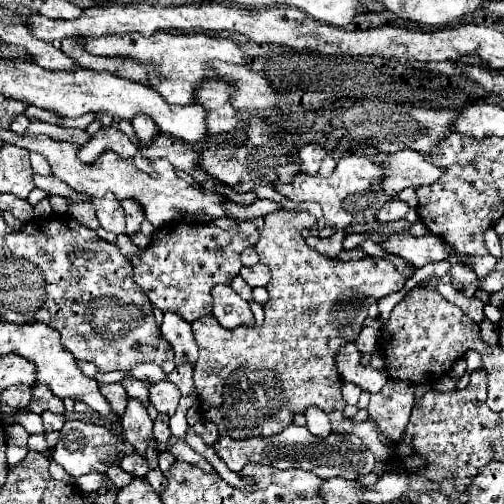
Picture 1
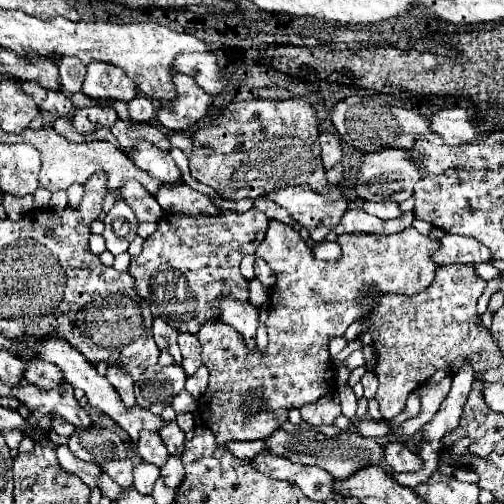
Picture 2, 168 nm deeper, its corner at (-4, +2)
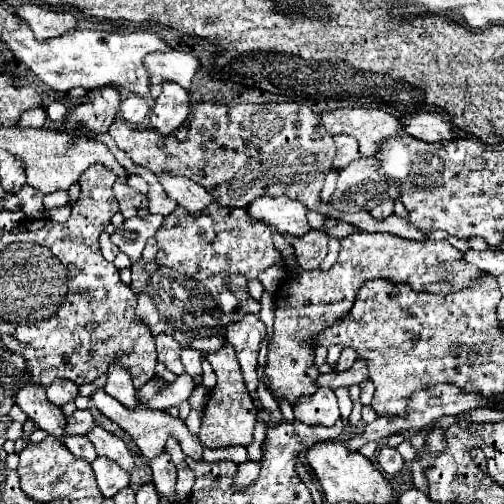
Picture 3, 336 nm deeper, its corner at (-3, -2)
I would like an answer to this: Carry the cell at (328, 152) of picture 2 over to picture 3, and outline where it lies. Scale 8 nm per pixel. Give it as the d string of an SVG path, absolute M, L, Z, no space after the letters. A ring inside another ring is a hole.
M338 134L334 136L334 142L336 142L336 156L334 156L334 170L340 170L340 166L344 164L350 164L352 160L358 160L360 154L358 154L358 142L348 136L348 134Z

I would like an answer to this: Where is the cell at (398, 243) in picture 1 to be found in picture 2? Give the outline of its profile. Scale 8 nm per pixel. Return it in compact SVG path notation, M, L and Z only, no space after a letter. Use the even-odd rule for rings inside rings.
M445 234L439 240L439 248L431 254L437 264L475 264L475 262L489 262L491 252L473 238L467 236L453 236Z

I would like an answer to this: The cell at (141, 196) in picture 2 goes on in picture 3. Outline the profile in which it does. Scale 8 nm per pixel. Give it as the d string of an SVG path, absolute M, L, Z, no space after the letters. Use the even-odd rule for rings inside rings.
M116 180L114 184L114 196L120 204L120 212L124 218L134 218L134 216L148 216L148 198L146 194L130 188L126 182Z

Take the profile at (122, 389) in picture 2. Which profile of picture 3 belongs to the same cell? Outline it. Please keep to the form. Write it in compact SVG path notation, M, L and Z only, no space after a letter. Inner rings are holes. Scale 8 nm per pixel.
M110 364L106 376L108 376L108 382L106 382L104 390L112 398L116 398L118 402L122 402L126 408L138 406L136 388L132 386L132 378L130 378L130 372L126 368L122 368L120 364Z

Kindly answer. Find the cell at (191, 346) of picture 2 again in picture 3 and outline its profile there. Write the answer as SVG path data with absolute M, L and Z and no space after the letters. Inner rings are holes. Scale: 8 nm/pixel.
M184 348L182 350L182 364L186 368L186 372L194 378L196 384L202 382L202 368L200 368L200 360L202 360L202 354L198 350L192 350L192 348Z

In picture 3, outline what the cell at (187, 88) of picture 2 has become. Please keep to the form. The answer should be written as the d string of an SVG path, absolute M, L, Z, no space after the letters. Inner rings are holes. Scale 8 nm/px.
M174 82L162 84L162 94L154 102L150 122L160 134L172 134L190 114L190 96Z

